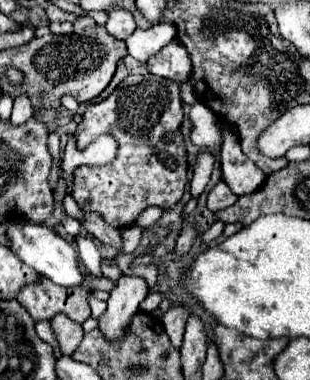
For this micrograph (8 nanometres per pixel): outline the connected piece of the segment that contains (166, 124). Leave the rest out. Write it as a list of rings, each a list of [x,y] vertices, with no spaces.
[[[129,75],[125,77],[117,89],[103,99],[101,103],[91,103],[85,109],[83,121],[77,125],[75,131],[75,145],[79,151],[83,151],[89,143],[93,143],[99,135],[109,133],[119,143],[119,151],[115,159],[107,165],[99,167],[79,167],[75,171],[75,187],[73,187],[73,199],[77,205],[87,213],[97,213],[105,223],[123,229],[131,227],[137,217],[147,207],[161,207],[169,209],[175,205],[187,185],[187,149],[181,135],[181,119],[183,119],[183,103],[179,95],[179,85],[171,79],[163,79],[157,75]]]

